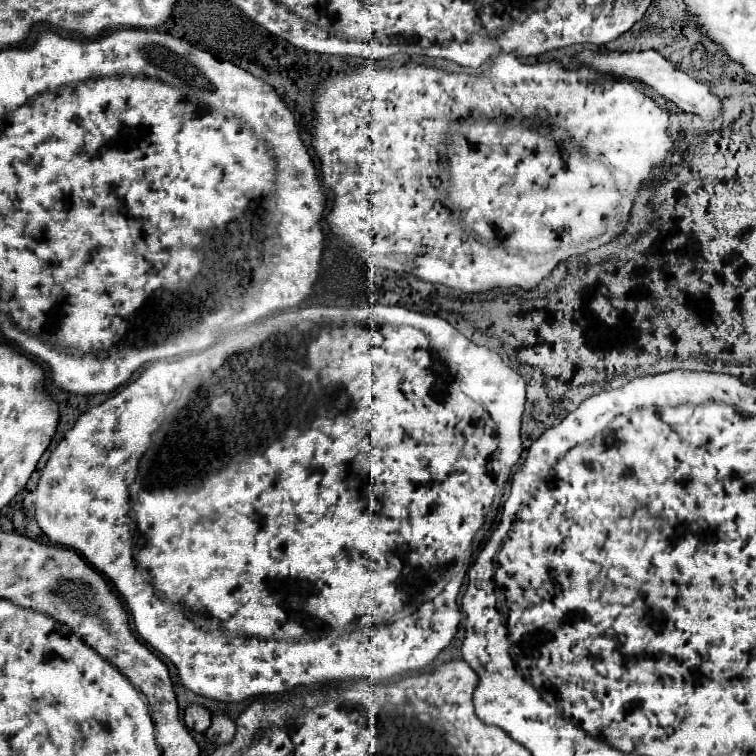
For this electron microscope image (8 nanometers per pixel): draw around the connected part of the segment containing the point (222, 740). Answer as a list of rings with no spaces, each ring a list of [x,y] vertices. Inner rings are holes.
[[[215,714],[213,724],[211,724],[211,728],[207,728],[205,736],[215,746],[229,744],[233,740],[233,736],[235,736],[235,722],[225,714]]]

